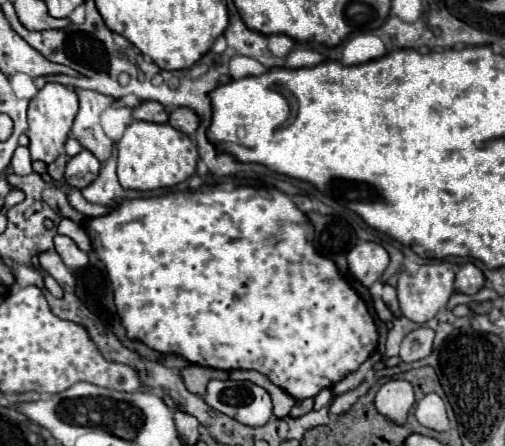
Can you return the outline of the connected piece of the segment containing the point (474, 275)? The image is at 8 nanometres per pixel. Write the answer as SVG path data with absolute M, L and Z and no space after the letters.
M465 263L463 267L459 267L457 277L455 277L455 291L465 293L465 295L475 295L485 283L485 277L481 273L481 269L473 263Z

